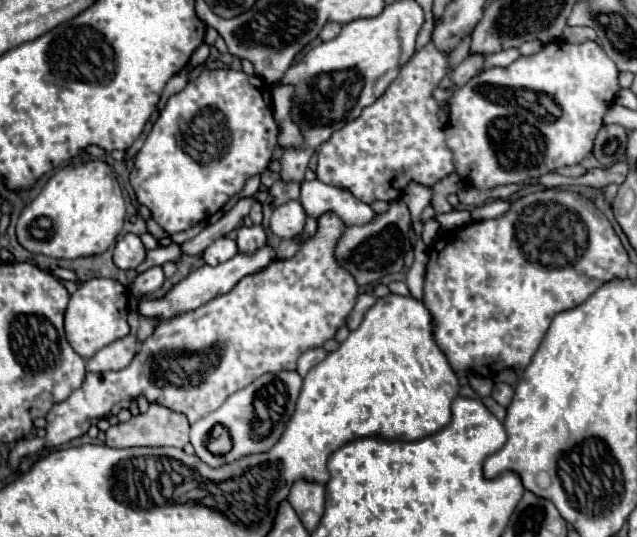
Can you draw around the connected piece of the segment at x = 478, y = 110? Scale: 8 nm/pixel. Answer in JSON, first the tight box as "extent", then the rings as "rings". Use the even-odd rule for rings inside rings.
{"extent":[445,40,621,188],"rings":[[[553,40],[533,56],[519,56],[507,68],[483,70],[465,86],[457,88],[449,102],[451,114],[445,136],[453,150],[455,170],[475,188],[493,188],[525,182],[559,166],[579,164],[591,152],[595,134],[603,126],[603,116],[621,90],[617,76],[615,62],[597,42],[569,44],[565,40]]]}

